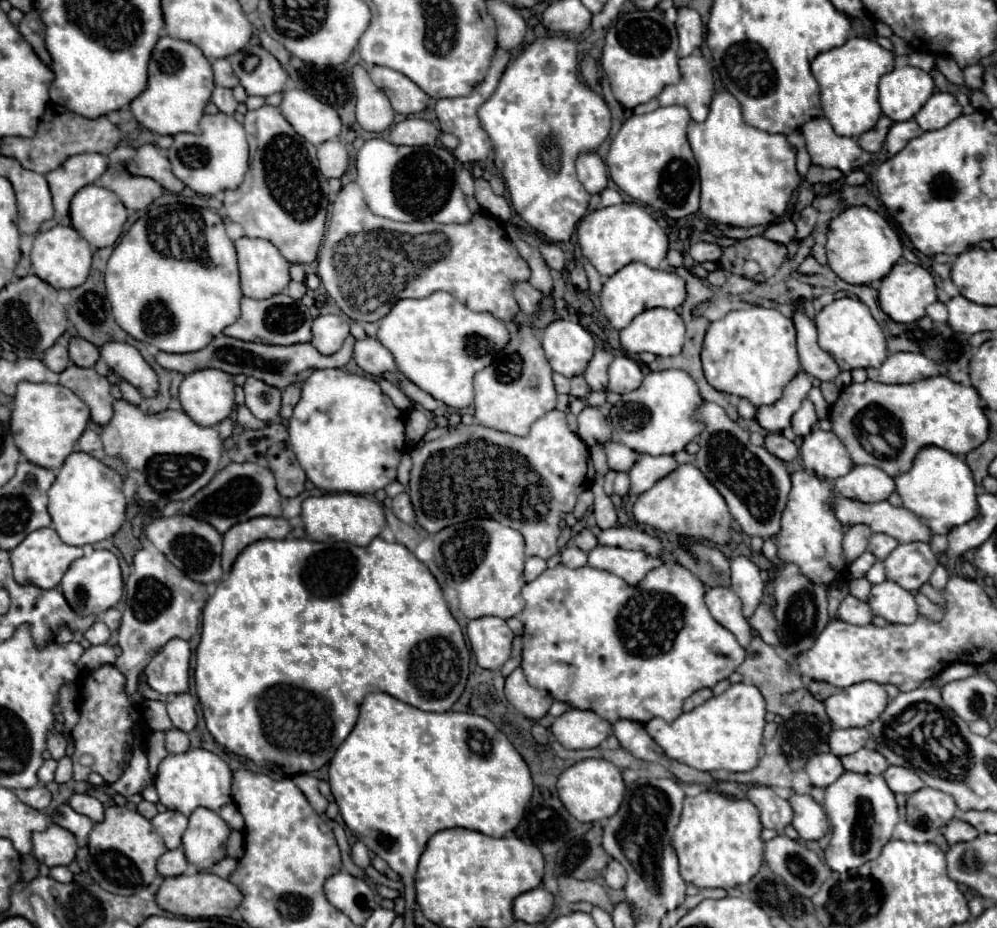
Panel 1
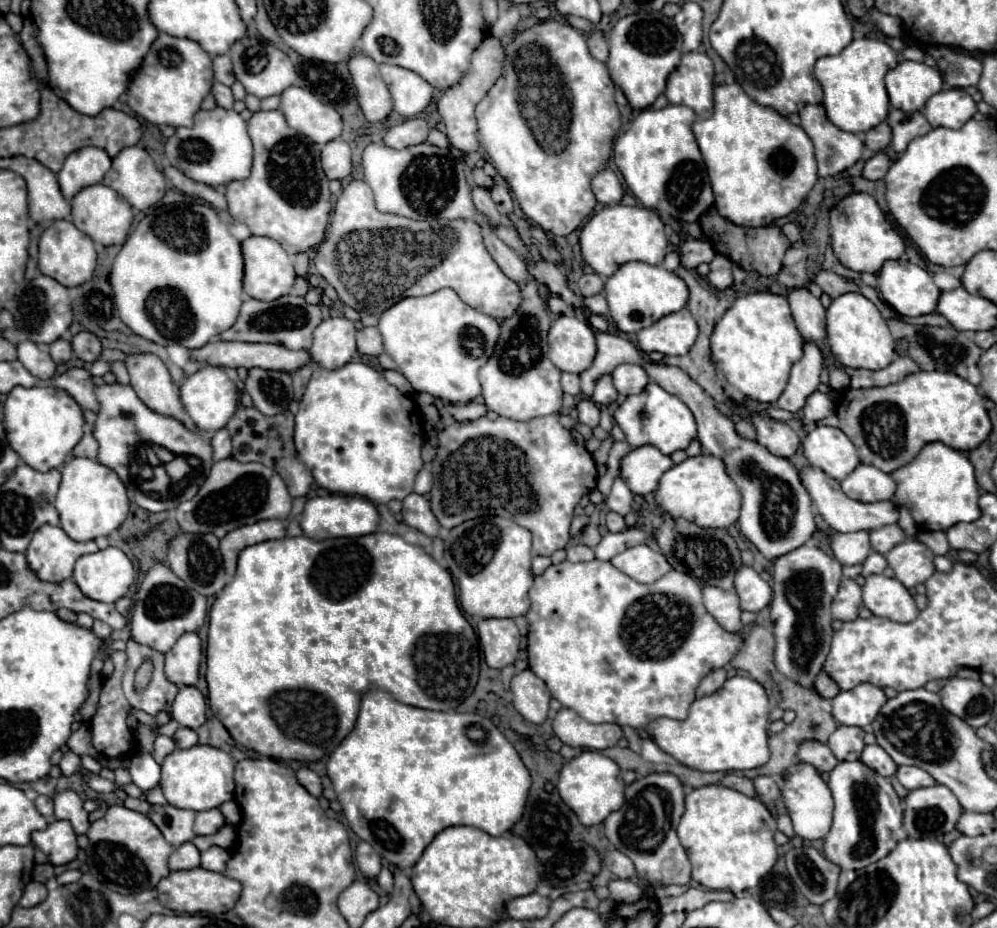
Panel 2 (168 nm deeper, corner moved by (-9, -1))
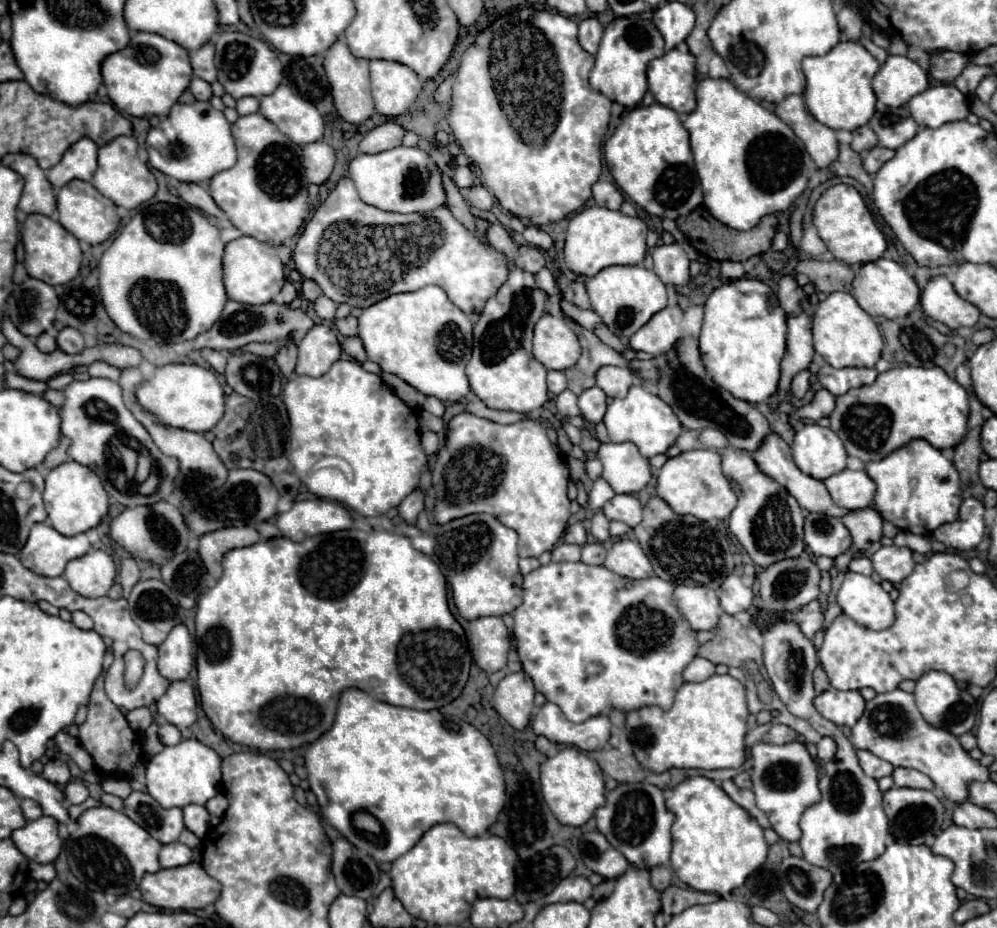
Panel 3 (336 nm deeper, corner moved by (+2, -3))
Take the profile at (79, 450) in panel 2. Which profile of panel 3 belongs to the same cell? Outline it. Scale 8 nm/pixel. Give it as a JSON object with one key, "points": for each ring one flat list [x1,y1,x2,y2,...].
{"points":[[61,438,61,442,59,442,59,446,53,450,53,452,49,452,49,456,45,458,45,466,47,468,55,468,55,466,59,466,59,464,63,464,63,462,67,462,67,460,71,460,69,458,69,454,67,454,67,448,71,446,71,440,69,438]]}

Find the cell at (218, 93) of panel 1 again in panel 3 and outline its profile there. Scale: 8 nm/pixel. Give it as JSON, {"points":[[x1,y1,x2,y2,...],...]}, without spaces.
{"points":[[193,78,189,90,193,92,193,96,195,96,197,100,205,100,205,102,207,102,207,100,211,100,211,96,213,96,211,84,205,82,205,80,201,80,201,78]]}

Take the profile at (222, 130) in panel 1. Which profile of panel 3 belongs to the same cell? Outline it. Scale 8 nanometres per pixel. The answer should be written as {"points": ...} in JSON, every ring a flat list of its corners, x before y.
{"points":[[209,102,175,104,171,114,161,118,157,128,147,134,149,164,163,174,181,182,207,182,221,170,233,168,237,162,237,148,231,134,231,124,225,114,215,110]]}

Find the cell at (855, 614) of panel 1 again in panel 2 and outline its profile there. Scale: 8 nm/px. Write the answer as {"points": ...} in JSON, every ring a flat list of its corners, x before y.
{"points":[[842,578,836,598,832,600,832,618,834,620,854,620,862,606,862,592,856,580]]}

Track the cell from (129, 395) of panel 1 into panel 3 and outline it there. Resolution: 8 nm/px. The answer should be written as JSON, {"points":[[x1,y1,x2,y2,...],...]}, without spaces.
{"points":[[97,360,97,362,93,362,93,364,89,366,89,374,91,374,91,376,99,376,99,378,109,378,109,380,119,380,121,370,119,370,117,366,111,366,111,364,107,364,107,362]]}

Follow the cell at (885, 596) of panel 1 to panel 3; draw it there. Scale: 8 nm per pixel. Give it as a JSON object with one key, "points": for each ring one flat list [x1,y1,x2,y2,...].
{"points":[[847,572,837,602,847,616,871,630,885,630,895,622,895,608,891,596,869,576]]}

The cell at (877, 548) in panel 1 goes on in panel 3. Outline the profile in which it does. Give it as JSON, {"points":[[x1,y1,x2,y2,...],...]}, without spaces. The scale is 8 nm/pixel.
{"points":[[873,508,851,512,849,516,843,516,841,522,849,528,853,544,859,550,867,550,873,542,879,542,883,538,883,518]]}

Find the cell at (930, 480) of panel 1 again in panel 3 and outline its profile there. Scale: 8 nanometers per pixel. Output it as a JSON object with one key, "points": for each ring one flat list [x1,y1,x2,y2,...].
{"points":[[911,440,905,448,891,452,885,460,865,466,869,478,877,484,873,508,883,520,893,522,897,528,929,536,941,524,957,520,959,506,963,502,959,472,955,466,925,440]]}

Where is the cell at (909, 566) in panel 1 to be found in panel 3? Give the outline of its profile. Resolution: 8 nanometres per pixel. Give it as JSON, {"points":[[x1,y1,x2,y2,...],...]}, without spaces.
{"points":[[881,546,871,556,871,562,875,572,883,580,889,580,891,584,903,582,915,568,913,552,909,548,899,548,899,546]]}

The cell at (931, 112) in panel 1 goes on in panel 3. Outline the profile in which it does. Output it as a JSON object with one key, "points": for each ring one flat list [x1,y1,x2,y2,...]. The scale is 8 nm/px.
{"points":[[941,84,913,96,907,110,919,126,939,128,947,122,965,120,969,114,969,102,953,84]]}

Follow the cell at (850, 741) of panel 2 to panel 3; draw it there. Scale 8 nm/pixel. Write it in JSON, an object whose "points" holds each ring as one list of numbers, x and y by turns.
{"points":[[823,736,821,742,817,744,817,758,819,758,819,762,821,762,821,764,829,762,829,760,835,756,835,752,837,752,835,740,829,738,829,736]]}

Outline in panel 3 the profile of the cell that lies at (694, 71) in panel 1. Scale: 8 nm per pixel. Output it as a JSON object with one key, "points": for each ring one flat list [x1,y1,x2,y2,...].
{"points":[[673,48,661,58,653,60,647,70,649,90,663,106,673,108,677,114,689,114,695,108,695,56,687,50]]}

